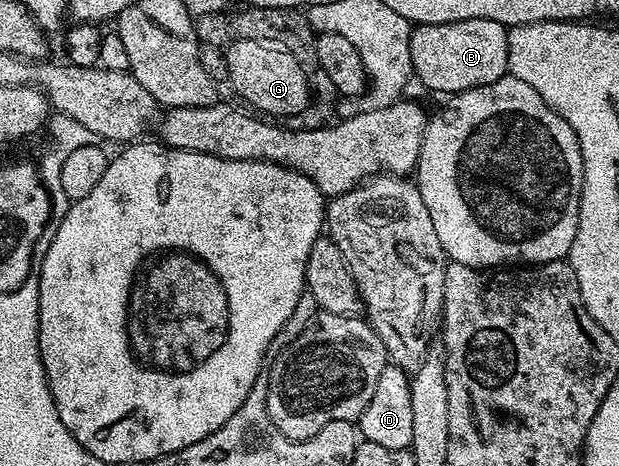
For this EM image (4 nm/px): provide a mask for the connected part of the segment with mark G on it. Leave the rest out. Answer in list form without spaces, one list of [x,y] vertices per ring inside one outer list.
[[[238,40],[227,47],[226,53],[224,66],[228,69],[228,82],[242,101],[253,106],[253,111],[264,116],[277,114],[280,118],[291,119],[303,114],[310,105],[308,76],[286,48],[262,40]]]

